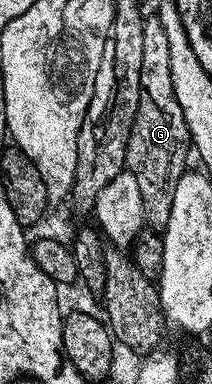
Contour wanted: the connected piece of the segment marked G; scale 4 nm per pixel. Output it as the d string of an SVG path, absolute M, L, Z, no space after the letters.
M148 17L142 25L140 100L126 149L126 167L134 181L138 181L142 209L148 207L144 221L146 224L152 219L147 225L149 228L153 223L167 225L164 219L170 218L175 185L189 166L188 151L190 155L186 117L182 117L182 105L178 105L178 97L174 97L174 77L170 77L170 40L166 38L166 29L162 29L159 17Z

